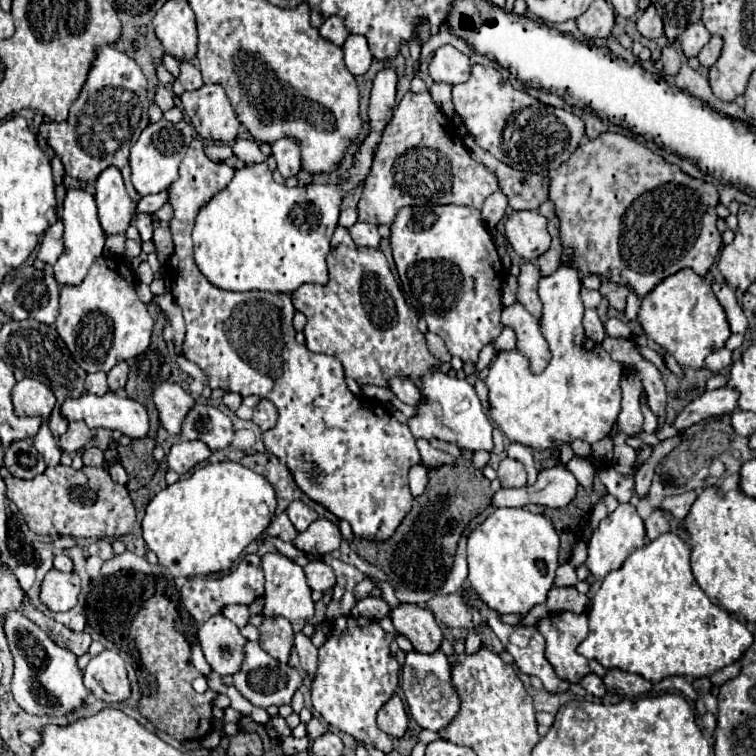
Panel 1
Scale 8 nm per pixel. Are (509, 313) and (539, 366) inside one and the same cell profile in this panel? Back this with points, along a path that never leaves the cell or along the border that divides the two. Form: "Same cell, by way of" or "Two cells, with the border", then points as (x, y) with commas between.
Same cell, by way of (523, 337)

